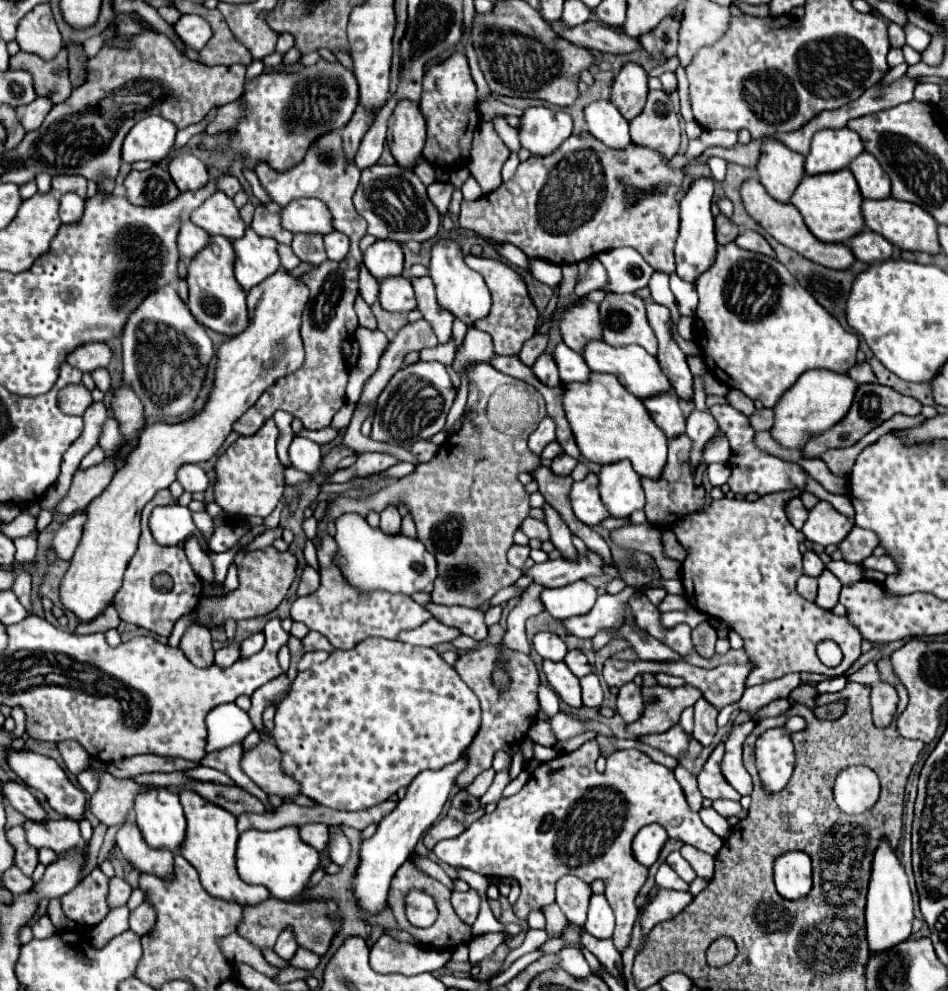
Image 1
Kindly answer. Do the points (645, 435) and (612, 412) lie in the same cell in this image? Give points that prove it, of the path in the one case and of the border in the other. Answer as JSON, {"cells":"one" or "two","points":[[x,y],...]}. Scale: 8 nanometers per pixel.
{"cells":"one","points":[[628,425]]}

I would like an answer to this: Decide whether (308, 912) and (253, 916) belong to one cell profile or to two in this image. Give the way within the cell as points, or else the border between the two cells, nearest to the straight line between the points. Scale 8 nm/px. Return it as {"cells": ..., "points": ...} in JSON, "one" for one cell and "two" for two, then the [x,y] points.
{"cells":"one","points":[[281,907]]}

